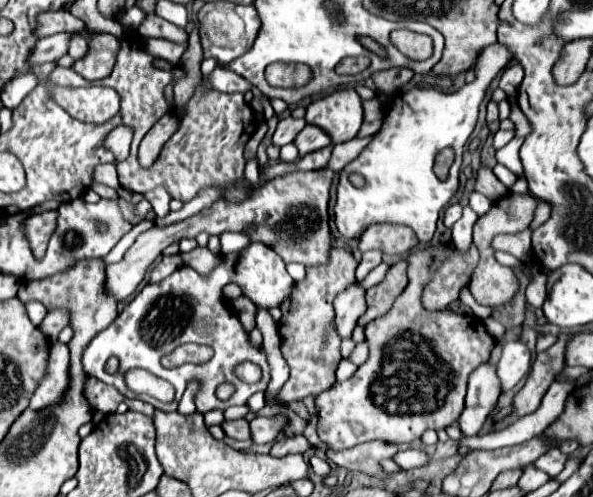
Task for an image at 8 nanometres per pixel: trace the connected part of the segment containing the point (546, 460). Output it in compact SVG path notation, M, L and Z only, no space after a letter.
M552 448L552 450L546 452L544 456L540 456L532 466L534 466L536 470L546 472L550 478L554 478L554 476L558 476L558 474L562 472L566 460L568 460L568 456L564 456L558 448Z

